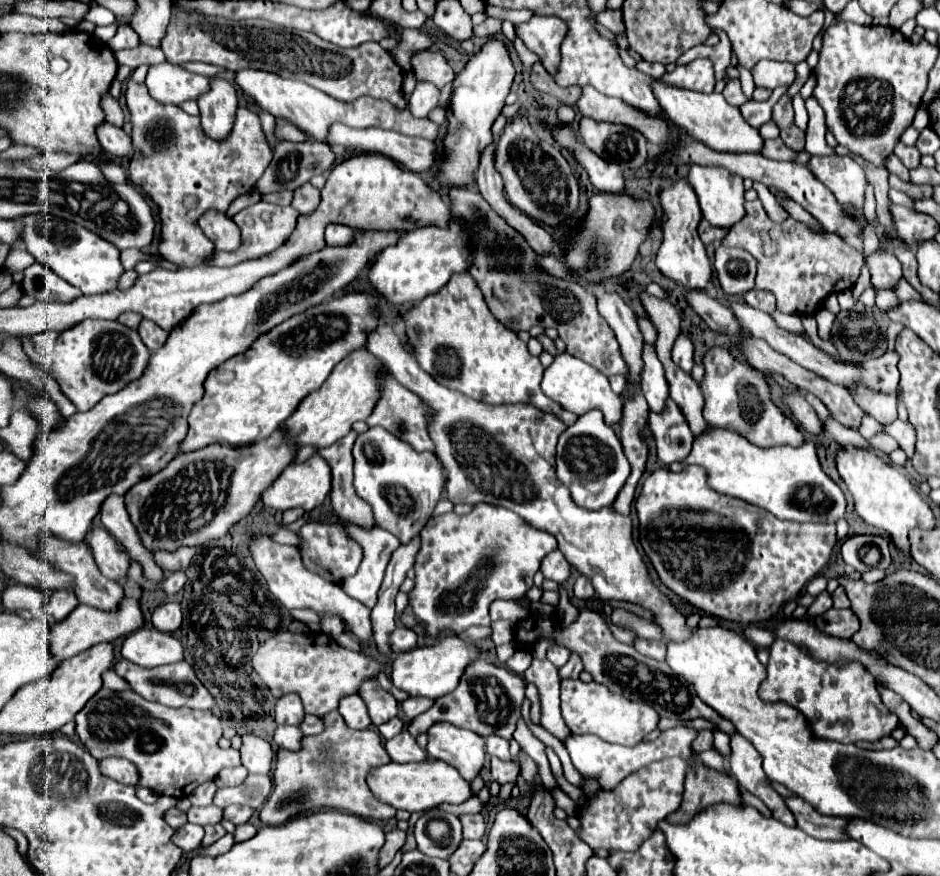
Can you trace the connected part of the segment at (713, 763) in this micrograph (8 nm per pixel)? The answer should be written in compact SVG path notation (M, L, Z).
M715 749L702 752L699 754L699 759L702 763L706 763L710 767L716 767L716 769L724 769L724 763L726 763L726 759Z

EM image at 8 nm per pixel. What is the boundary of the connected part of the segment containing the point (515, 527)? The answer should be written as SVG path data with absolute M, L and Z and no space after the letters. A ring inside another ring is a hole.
M478 503L474 505L472 513L462 517L456 513L432 517L420 535L422 547L414 563L416 585L410 591L410 605L416 619L424 625L424 635L428 637L436 637L442 629L452 629L456 635L460 635L468 627L490 625L490 603L496 599L518 599L526 595L526 591L532 587L532 577L538 571L542 557L558 547L554 535L538 531L512 511L490 503Z

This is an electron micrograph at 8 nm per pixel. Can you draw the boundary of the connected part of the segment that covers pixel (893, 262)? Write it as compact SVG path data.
M876 249L866 257L866 265L872 275L872 285L880 289L892 289L894 283L902 277L900 261L894 255L888 255L884 249Z

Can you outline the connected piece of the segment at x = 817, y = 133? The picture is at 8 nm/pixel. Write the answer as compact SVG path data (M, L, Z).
M814 97L806 99L806 109L810 115L806 129L805 149L811 155L827 156L834 153L834 149L826 145L826 123L824 123L824 111L816 103Z

